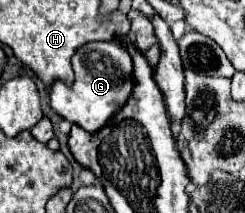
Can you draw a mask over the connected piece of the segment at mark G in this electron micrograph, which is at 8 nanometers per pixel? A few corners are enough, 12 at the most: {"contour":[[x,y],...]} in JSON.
{"contour":[[114,41],[72,57],[72,85],[50,107],[94,133],[132,91],[132,59]]}

